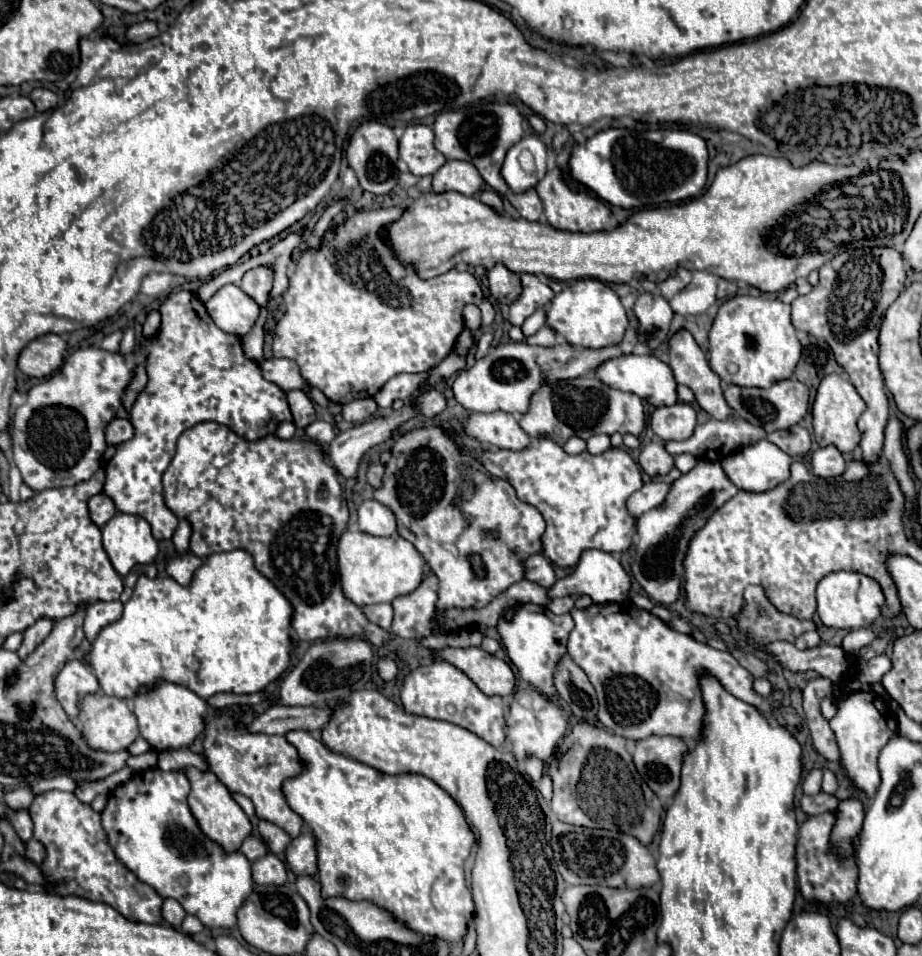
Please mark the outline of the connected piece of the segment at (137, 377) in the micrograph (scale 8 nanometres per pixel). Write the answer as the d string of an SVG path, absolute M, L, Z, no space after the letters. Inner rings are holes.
M138 365L136 371L134 371L134 379L132 379L132 383L128 385L126 399L124 399L124 407L126 407L128 411L132 409L132 403L134 403L136 395L146 387L146 381L148 381L148 377L146 377L146 369L144 369L144 365Z

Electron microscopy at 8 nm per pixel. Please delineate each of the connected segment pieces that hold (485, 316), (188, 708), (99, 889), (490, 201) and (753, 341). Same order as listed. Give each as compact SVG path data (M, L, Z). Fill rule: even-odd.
M484 299L480 303L480 311L482 311L482 327L488 327L494 321L494 313L496 313L494 305L488 299Z
M160 681L150 693L138 693L134 697L134 713L138 717L140 735L152 745L154 751L166 751L166 749L178 749L188 747L192 741L204 731L206 727L206 715L212 713L212 707L208 701L198 697L186 687Z
M54 789L36 795L28 811L34 821L34 837L44 843L48 853L42 861L42 871L46 879L54 883L52 891L106 903L132 921L162 923L162 897L152 887L140 883L138 877L114 857L106 833L100 831L100 815L92 811L90 805L80 803L74 793Z
M482 189L480 201L486 203L488 207L494 207L494 211L498 211L500 215L506 215L506 213L504 213L504 207L502 207L502 197L500 197L494 189Z
M736 295L722 303L708 335L710 369L724 381L738 387L766 389L776 381L790 379L802 353L796 329L790 321L790 305L778 299Z

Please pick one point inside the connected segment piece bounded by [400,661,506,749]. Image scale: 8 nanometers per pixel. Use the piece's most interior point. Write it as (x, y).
(439, 691)

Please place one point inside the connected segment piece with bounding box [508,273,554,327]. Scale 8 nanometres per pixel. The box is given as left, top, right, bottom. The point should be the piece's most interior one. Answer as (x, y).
(536, 295)

